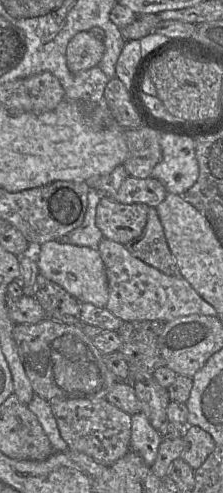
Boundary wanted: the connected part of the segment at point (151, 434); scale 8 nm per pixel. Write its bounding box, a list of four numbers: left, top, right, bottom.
[130,412,161,467]

